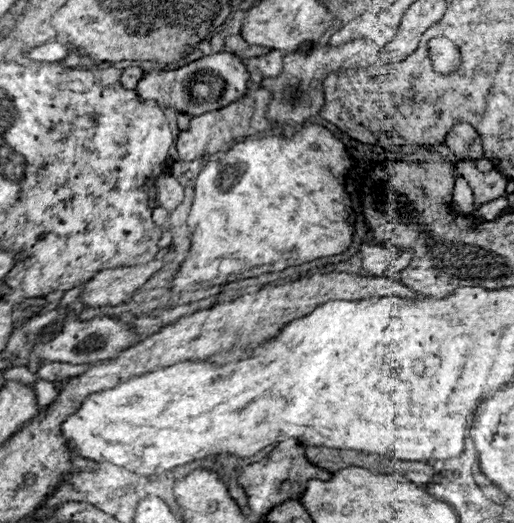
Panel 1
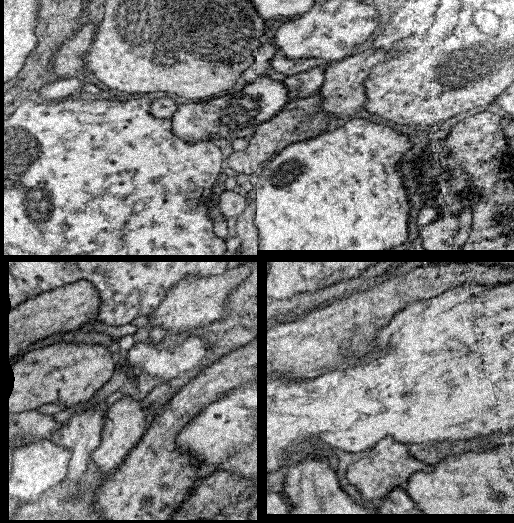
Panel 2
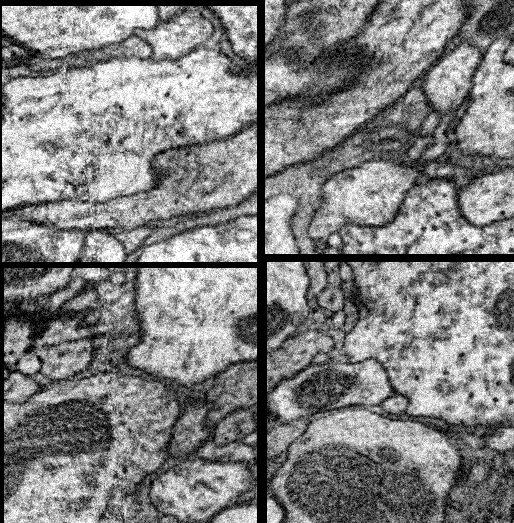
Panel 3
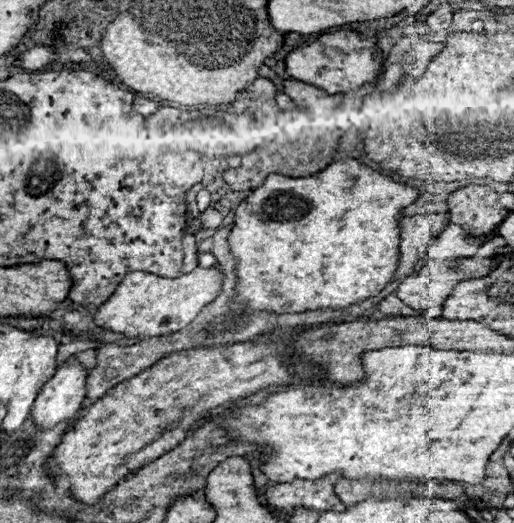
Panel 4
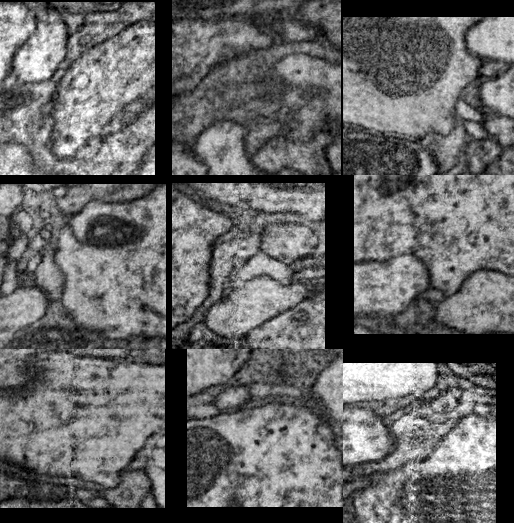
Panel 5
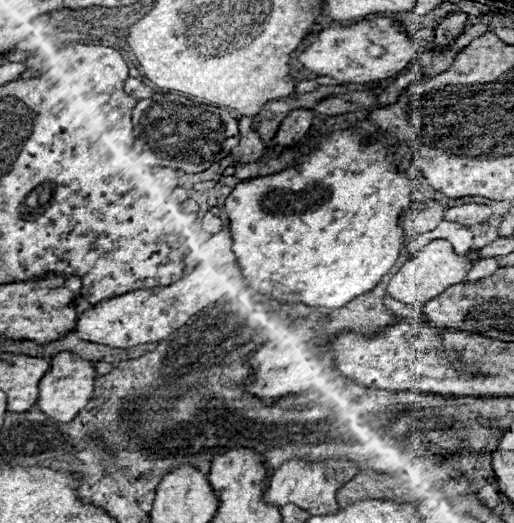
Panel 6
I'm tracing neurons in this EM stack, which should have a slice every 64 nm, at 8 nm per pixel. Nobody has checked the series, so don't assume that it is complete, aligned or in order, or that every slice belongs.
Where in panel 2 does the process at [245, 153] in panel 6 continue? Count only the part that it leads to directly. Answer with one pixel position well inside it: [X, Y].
[260, 64]

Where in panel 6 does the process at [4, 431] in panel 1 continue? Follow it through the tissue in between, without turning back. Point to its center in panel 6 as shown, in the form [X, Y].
[67, 390]

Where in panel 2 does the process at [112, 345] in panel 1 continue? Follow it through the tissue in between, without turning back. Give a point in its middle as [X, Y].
[172, 363]

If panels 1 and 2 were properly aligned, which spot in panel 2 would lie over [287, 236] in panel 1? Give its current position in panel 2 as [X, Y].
[342, 229]

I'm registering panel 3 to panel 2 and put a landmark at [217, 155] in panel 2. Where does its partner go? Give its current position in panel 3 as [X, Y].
[348, 352]

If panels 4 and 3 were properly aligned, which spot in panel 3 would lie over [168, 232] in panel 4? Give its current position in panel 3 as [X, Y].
[368, 277]

